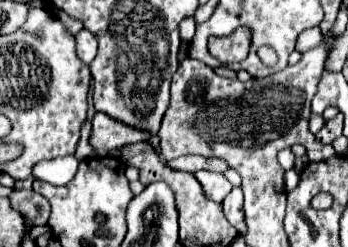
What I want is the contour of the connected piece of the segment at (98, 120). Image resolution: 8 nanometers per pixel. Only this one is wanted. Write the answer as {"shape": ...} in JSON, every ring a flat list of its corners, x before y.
{"shape":[[97,112,93,116,93,128,89,144,97,152,97,156,109,156,111,150,147,140,149,134,141,134,139,130,129,130,129,126,121,126,121,122,113,122,107,114]]}

